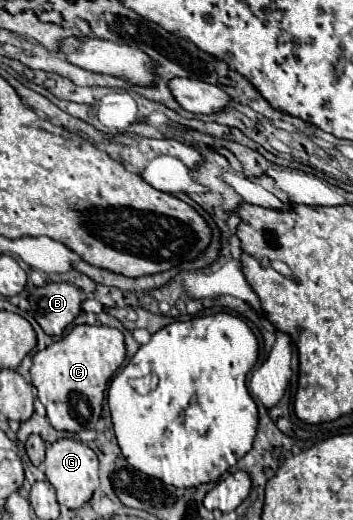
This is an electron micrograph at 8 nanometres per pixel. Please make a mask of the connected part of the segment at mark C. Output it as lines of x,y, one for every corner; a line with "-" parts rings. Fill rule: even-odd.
75,326
61,340
33,354
31,384
37,388
37,398
47,408
47,418
53,428
77,432
81,428
95,428
101,416
103,392
111,376
125,360
123,334
109,326

